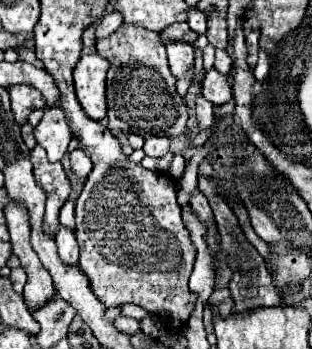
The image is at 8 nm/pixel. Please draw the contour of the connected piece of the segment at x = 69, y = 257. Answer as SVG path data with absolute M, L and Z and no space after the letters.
M61 229L55 237L57 247L59 247L59 257L67 265L77 265L79 263L79 247L75 241L75 233L71 229Z

